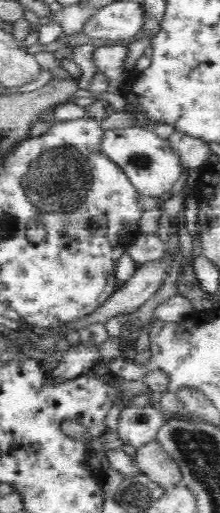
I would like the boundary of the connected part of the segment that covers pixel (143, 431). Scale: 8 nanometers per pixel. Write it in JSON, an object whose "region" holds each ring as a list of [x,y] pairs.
{"region":[[[130,403],[119,413],[117,432],[123,443],[139,447],[158,435],[164,418],[155,405],[143,407]]]}

